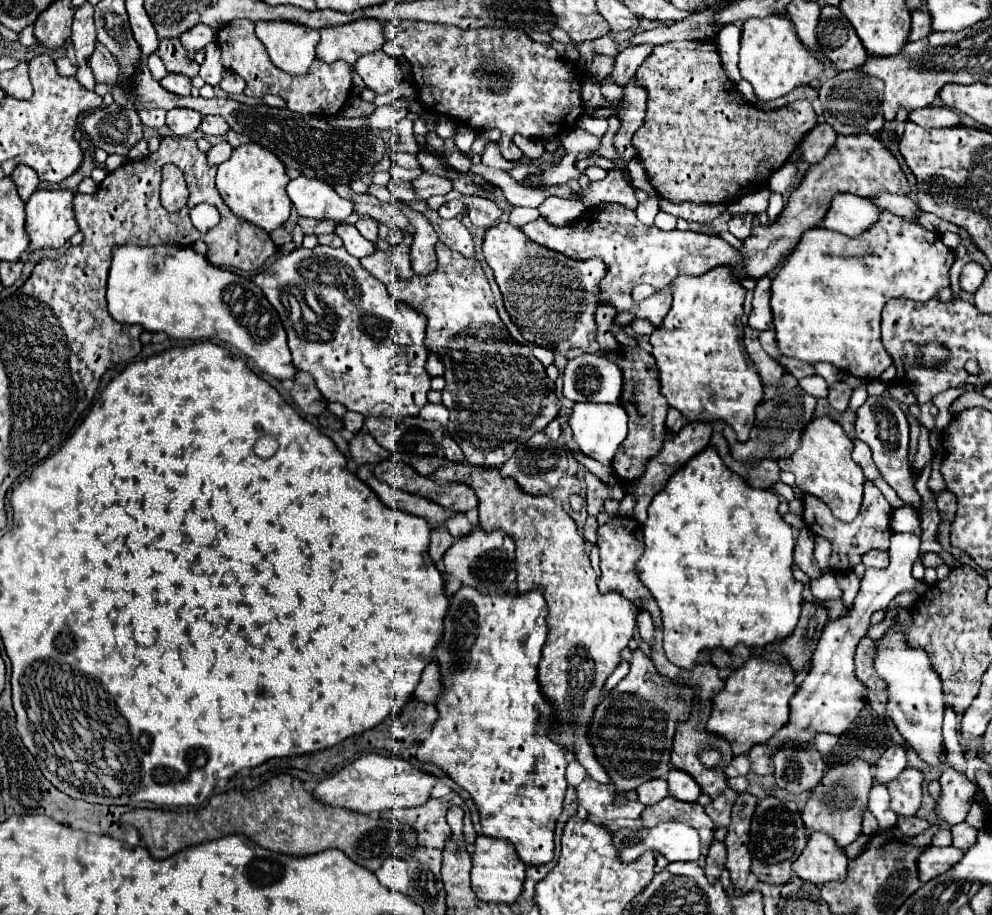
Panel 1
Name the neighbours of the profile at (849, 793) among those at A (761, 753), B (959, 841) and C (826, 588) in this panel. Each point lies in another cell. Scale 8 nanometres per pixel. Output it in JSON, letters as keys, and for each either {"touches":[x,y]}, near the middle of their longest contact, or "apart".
{"A":"apart","B":"apart","C":"apart"}

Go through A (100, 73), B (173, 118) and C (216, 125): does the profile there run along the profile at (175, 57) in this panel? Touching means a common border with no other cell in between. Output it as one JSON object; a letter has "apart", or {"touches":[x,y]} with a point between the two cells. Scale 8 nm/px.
{"A":"apart","B":"apart","C":"apart"}

